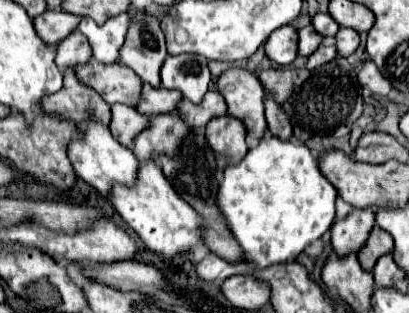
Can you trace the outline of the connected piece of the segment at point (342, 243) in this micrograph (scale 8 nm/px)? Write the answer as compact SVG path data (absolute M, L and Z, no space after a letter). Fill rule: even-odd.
M371 208L367 210L353 210L347 218L335 220L331 226L331 246L339 256L345 256L349 252L357 252L371 228L375 226L375 212Z

